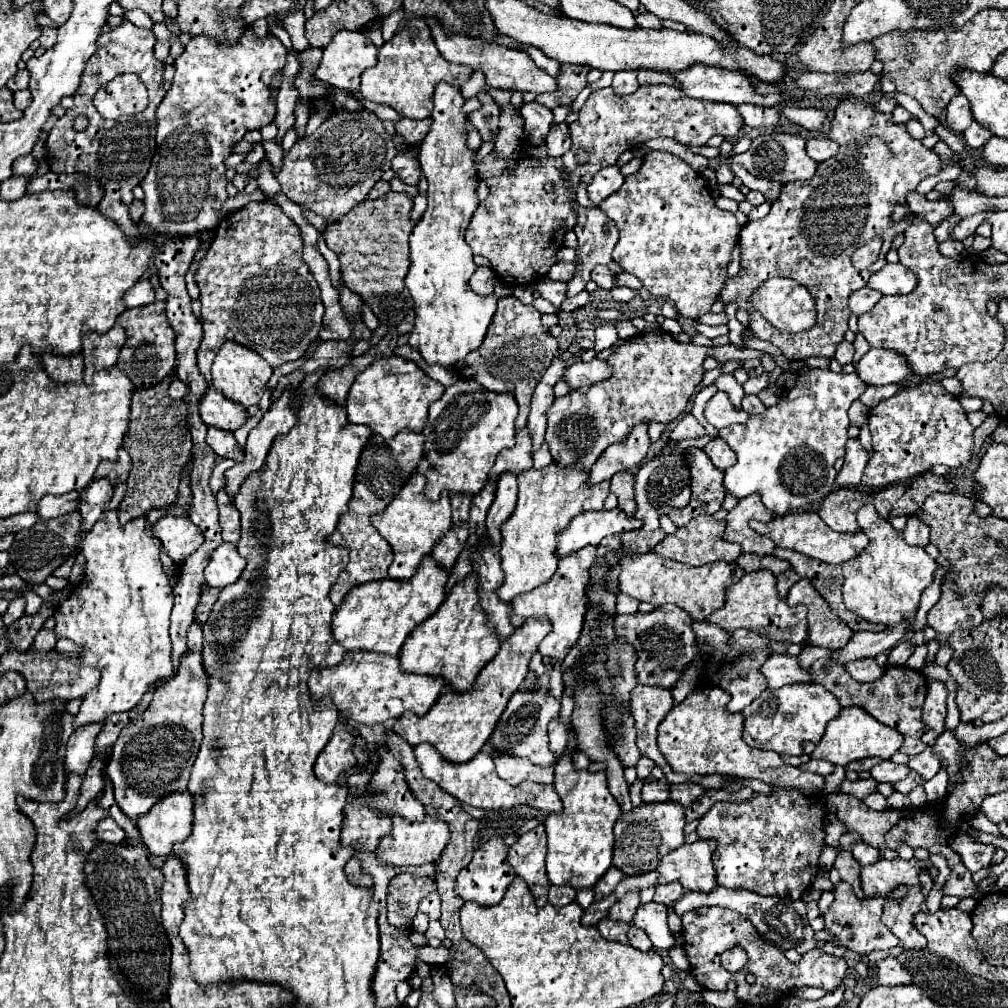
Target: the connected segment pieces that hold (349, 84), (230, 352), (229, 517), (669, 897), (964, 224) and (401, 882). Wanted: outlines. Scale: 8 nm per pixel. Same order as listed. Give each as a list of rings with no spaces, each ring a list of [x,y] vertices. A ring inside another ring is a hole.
[[[338,31],[324,47],[316,79],[348,91],[358,91],[364,69],[376,65],[376,47],[362,31]]]
[[[224,341],[212,365],[212,379],[214,379],[212,385],[220,389],[226,399],[238,401],[244,407],[256,405],[260,401],[270,377],[272,377],[272,367],[262,357],[258,357],[258,353],[246,349],[244,345],[238,345],[236,341]]]
[[[224,487],[218,491],[216,499],[218,499],[218,509],[220,509],[222,539],[228,543],[238,543],[238,539],[240,539],[240,513],[234,507],[234,503]]]
[[[672,881],[672,883],[666,883],[666,885],[656,885],[654,901],[670,905],[670,903],[678,901],[678,897],[682,897],[682,895],[684,895],[682,885],[678,885],[678,881]]]
[[[988,209],[986,213],[976,213],[976,215],[972,215],[972,217],[966,217],[966,219],[962,219],[956,227],[954,227],[954,231],[952,231],[952,239],[956,239],[956,241],[962,241],[964,237],[968,237],[968,235],[972,235],[974,231],[976,231],[976,227],[980,225],[980,223],[984,223],[990,215],[994,213],[994,209]]]
[[[398,875],[388,885],[388,921],[396,927],[410,927],[412,919],[418,911],[418,903],[428,893],[436,891],[432,879],[414,877],[414,875]]]

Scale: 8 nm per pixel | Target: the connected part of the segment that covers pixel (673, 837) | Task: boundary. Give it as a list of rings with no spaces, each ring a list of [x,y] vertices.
[[[664,801],[664,803],[642,803],[640,807],[622,813],[620,819],[614,825],[614,865],[624,873],[624,875],[644,875],[648,871],[654,871],[658,861],[678,849],[684,843],[684,807],[674,803],[674,801]]]

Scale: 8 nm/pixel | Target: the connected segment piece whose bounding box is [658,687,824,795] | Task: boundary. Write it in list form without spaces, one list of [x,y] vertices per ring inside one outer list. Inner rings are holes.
[[[700,687],[692,691],[682,703],[678,703],[658,725],[658,749],[676,773],[686,775],[730,775],[730,777],[754,777],[768,785],[796,787],[802,793],[820,793],[824,777],[818,773],[806,773],[798,767],[788,767],[778,753],[750,747],[742,739],[742,715],[728,713],[726,703],[730,695],[720,687]]]

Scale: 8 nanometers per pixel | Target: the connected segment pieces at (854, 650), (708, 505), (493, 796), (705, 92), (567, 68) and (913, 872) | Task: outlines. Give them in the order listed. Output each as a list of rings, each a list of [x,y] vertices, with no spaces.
[[[906,625],[888,627],[882,633],[872,631],[856,631],[854,637],[848,641],[846,647],[836,649],[832,653],[832,659],[838,665],[846,665],[848,661],[876,657],[880,653],[888,653],[902,637],[906,637]]]
[[[688,447],[686,453],[686,463],[690,465],[690,489],[692,497],[686,507],[674,509],[670,513],[670,519],[674,521],[676,527],[686,527],[692,519],[700,515],[712,515],[720,509],[726,493],[722,487],[724,471],[716,469],[706,453],[698,447]]]
[[[426,743],[418,745],[414,749],[414,755],[416,755],[418,763],[420,763],[420,769],[422,769],[424,777],[432,779],[438,787],[446,789],[446,793],[456,797],[460,803],[468,803],[468,805],[484,809],[484,811],[498,811],[498,809],[522,807],[522,805],[528,805],[528,801],[530,801],[528,793],[524,793],[518,787],[508,785],[506,781],[502,781],[496,775],[494,761],[492,761],[490,753],[486,753],[486,751],[480,751],[474,759],[470,759],[470,763],[464,763],[464,765],[454,765],[454,763],[444,761],[440,757],[440,753],[432,745],[426,745]]]
[[[692,65],[690,69],[682,69],[682,71],[670,73],[670,75],[680,83],[680,91],[686,93],[688,97],[694,97],[694,99],[722,101],[722,103],[732,103],[732,105],[752,103],[752,105],[762,105],[762,107],[774,107],[774,105],[790,101],[790,97],[786,93],[762,97],[752,89],[752,85],[750,85],[750,81],[744,73],[730,73],[728,69],[718,69],[718,67],[712,67],[712,65]]]
[[[562,65],[562,73],[560,73],[560,77],[556,77],[558,91],[538,95],[536,103],[544,105],[548,109],[572,105],[574,99],[578,97],[578,93],[588,85],[586,83],[588,71],[590,71],[590,67],[586,67],[586,65]]]
[[[878,859],[872,865],[862,867],[862,889],[866,897],[888,897],[898,887],[920,887],[924,895],[932,889],[932,879],[918,859]]]

